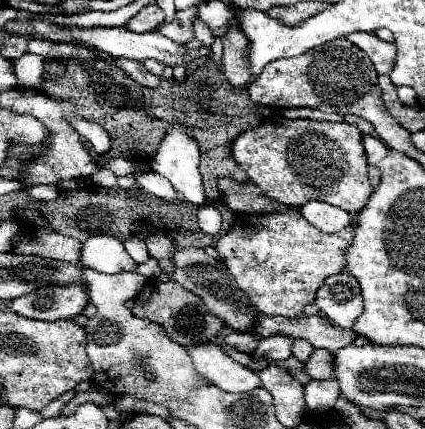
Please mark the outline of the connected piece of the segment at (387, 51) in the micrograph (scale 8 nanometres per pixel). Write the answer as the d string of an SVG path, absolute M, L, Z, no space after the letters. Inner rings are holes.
M353 33L347 37L353 45L357 45L361 51L367 53L367 57L373 61L377 73L391 73L393 61L395 61L395 45L381 41L375 33Z

